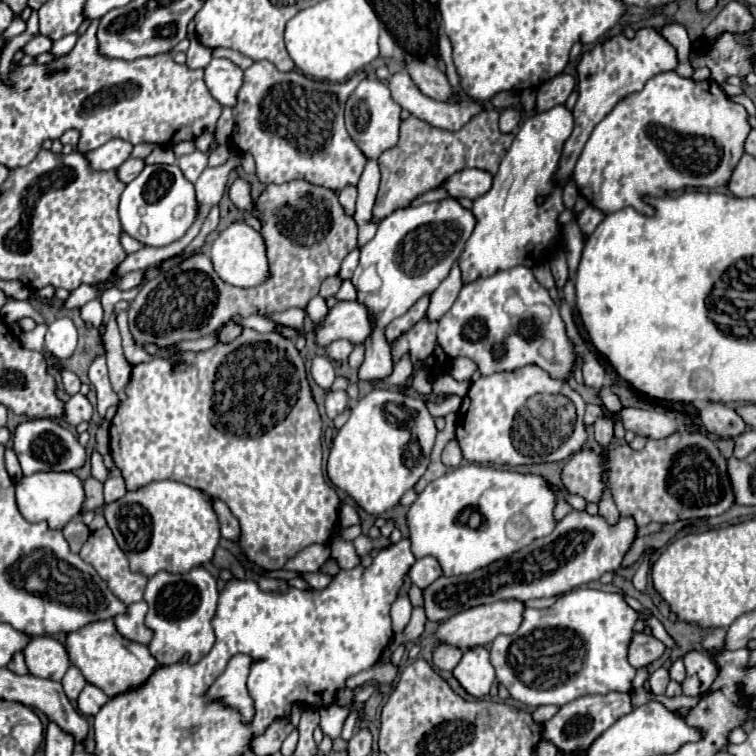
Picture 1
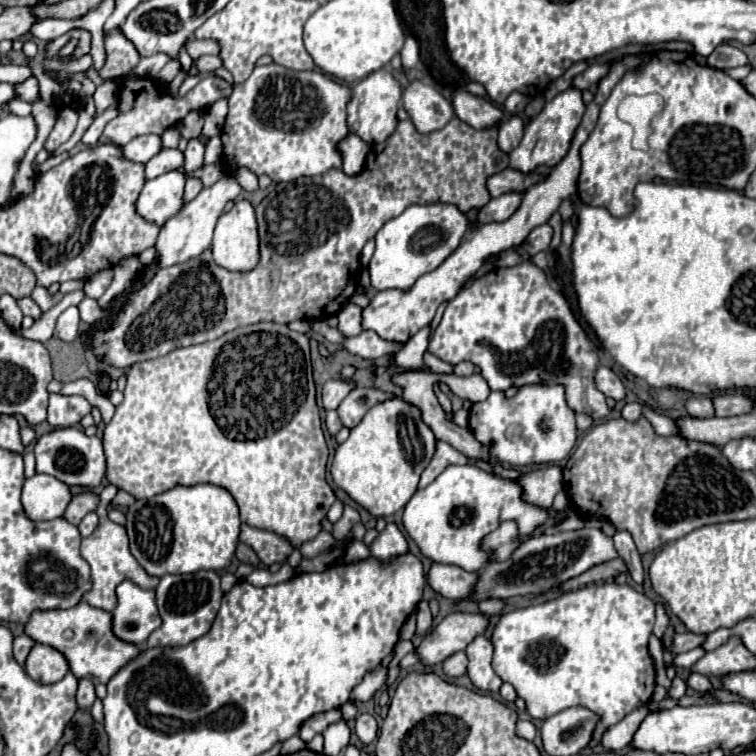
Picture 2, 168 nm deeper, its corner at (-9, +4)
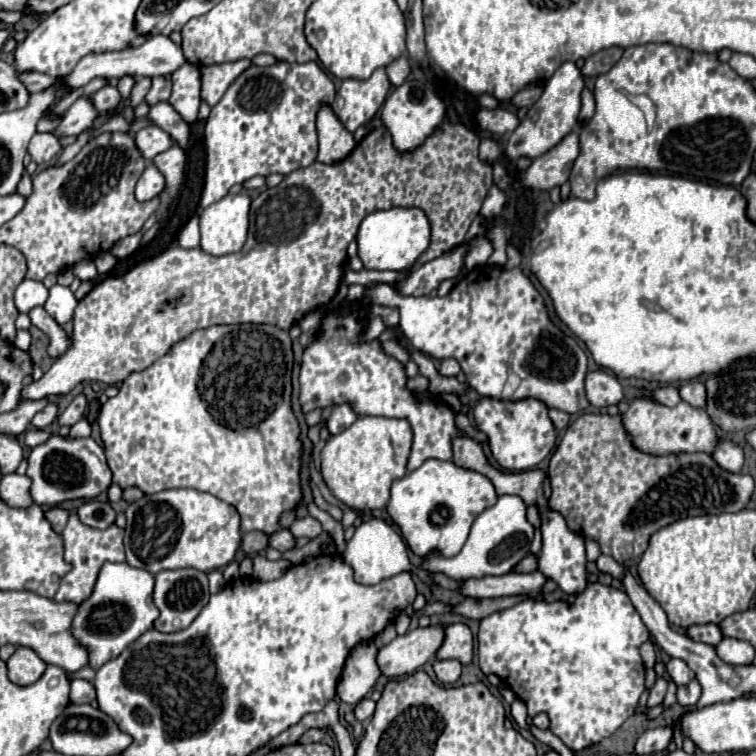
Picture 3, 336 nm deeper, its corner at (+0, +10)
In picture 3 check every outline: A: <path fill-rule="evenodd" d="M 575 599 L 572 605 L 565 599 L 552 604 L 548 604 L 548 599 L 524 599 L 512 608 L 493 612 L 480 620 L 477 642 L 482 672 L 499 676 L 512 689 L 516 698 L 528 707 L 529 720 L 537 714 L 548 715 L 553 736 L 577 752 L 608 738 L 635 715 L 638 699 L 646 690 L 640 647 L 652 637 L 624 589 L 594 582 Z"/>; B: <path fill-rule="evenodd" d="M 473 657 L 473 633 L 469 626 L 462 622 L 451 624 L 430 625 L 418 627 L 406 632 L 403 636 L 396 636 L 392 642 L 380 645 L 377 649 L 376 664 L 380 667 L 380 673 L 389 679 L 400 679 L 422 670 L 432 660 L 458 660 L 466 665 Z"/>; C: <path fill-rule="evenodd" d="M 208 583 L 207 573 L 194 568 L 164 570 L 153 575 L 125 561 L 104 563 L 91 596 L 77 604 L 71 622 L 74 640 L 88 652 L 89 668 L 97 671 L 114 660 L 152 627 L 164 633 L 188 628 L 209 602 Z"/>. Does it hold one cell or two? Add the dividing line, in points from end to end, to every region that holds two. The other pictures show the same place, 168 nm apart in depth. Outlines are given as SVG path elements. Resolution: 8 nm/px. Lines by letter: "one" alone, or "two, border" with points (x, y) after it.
A: one
B: two, border (444, 624), (443, 639), (435, 651), (435, 658)
C: two, border (154, 575), (152, 599), (159, 614), (154, 620), (153, 626)

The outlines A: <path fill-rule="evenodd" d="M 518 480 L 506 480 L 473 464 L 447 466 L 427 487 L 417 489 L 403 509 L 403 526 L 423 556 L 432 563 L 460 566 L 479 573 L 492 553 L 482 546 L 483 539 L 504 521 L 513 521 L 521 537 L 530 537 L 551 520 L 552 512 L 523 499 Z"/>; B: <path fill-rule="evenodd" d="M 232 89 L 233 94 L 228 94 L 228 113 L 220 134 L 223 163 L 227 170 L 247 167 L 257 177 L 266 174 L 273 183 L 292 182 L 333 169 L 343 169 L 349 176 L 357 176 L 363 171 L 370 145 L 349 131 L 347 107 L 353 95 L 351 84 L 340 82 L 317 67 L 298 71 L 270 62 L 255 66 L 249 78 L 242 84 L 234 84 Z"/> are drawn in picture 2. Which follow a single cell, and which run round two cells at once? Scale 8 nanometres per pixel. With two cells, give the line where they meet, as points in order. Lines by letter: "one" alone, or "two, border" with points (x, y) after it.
A: one
B: two, border (349, 132), (337, 145), (341, 155), (342, 168)

